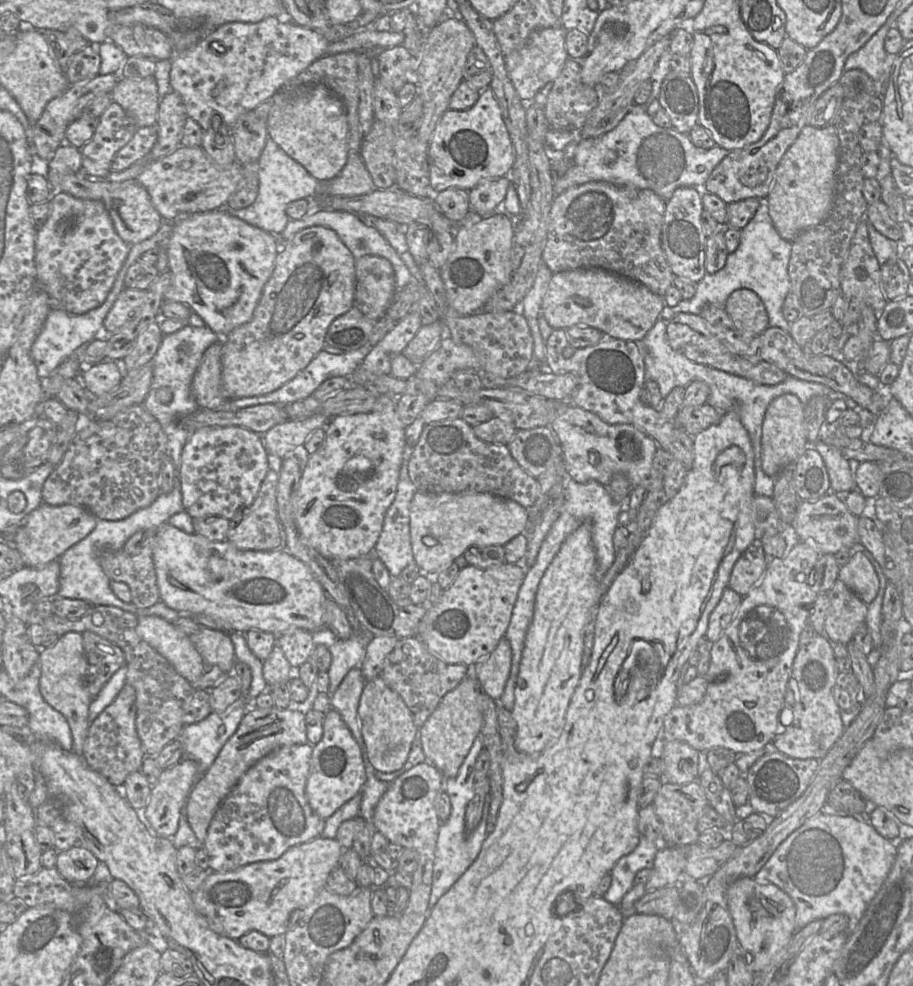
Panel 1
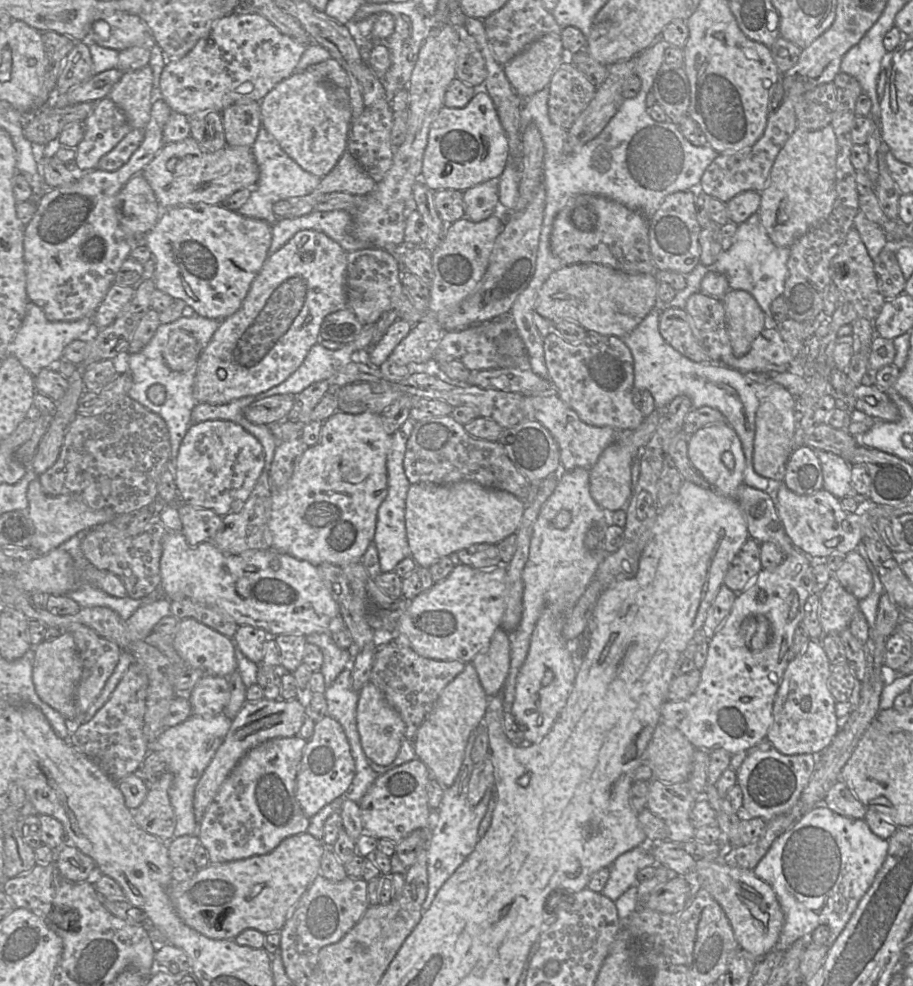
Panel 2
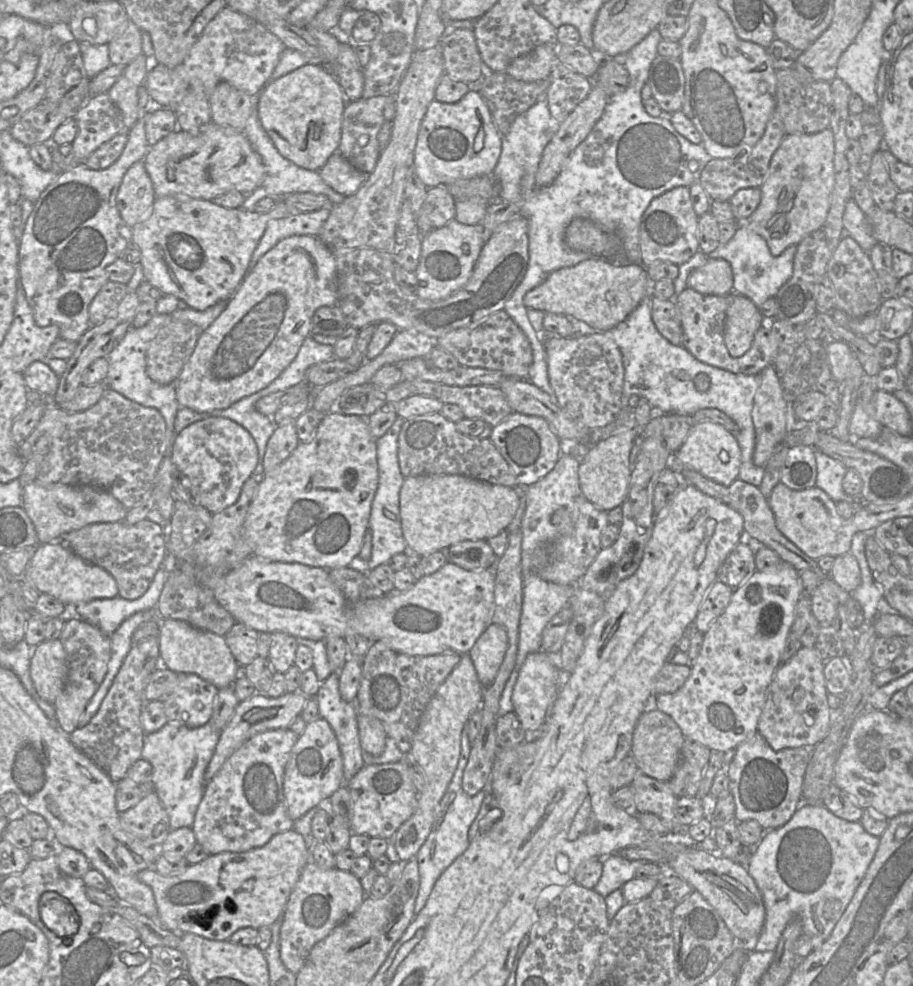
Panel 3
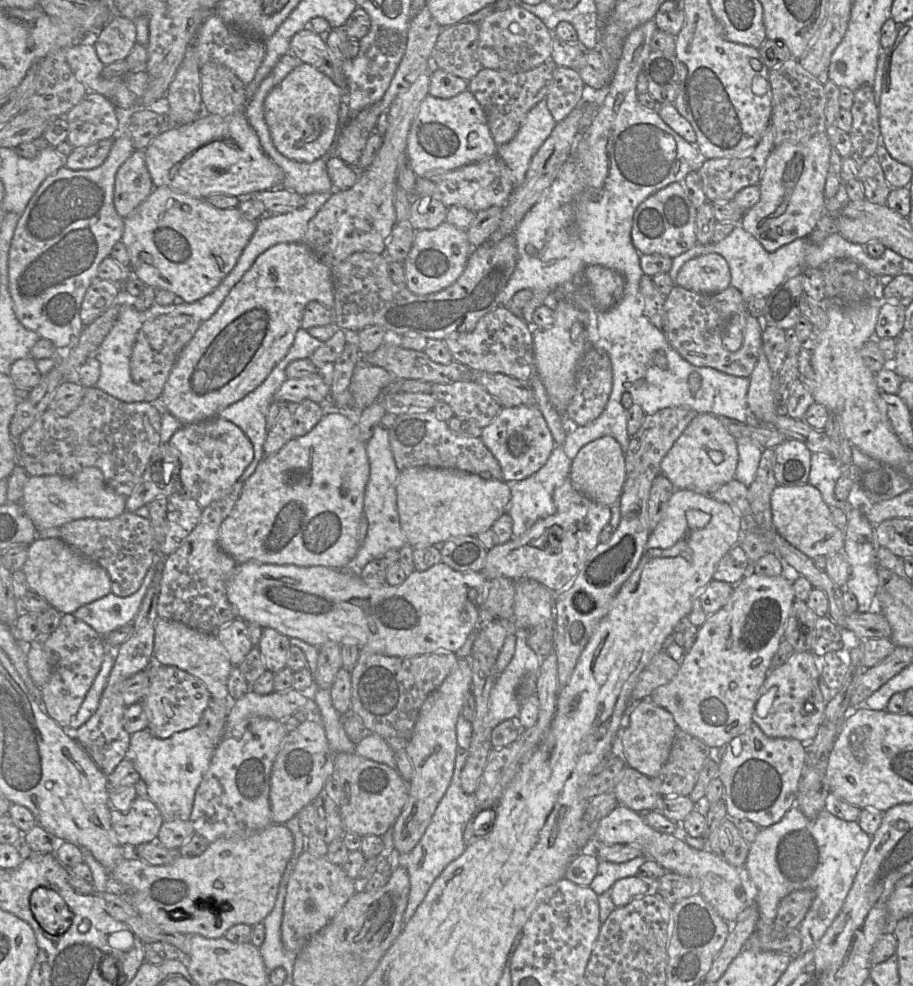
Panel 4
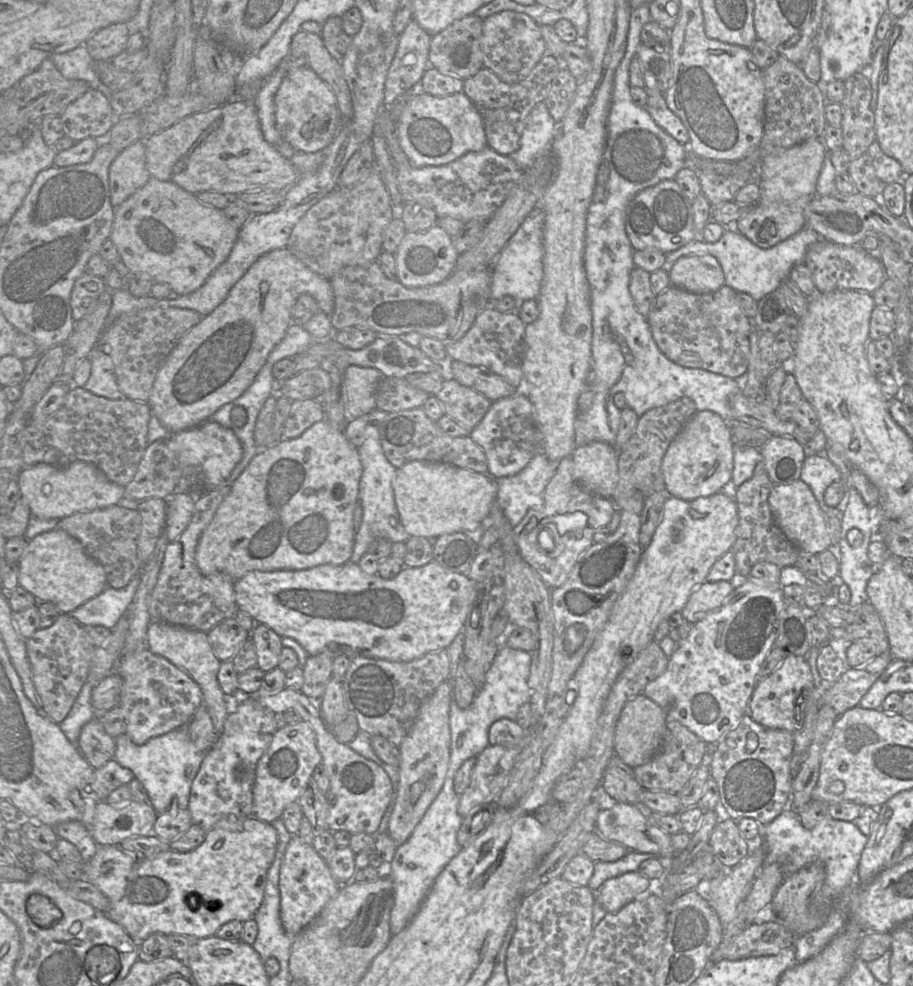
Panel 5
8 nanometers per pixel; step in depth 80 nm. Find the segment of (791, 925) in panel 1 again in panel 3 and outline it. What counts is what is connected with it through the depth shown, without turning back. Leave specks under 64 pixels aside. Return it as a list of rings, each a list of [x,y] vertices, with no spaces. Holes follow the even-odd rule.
[[[662,843],[671,871],[700,892],[717,910],[735,937],[737,947],[745,952],[755,950],[764,926],[766,909],[761,891],[745,866],[721,855],[713,855],[697,847],[681,843]]]

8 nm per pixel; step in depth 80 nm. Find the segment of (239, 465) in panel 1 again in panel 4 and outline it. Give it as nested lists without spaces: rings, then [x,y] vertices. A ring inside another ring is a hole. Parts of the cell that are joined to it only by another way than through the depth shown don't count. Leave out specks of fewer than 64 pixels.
[[[218,416],[183,425],[169,444],[179,459],[176,491],[193,498],[202,508],[226,495],[254,458],[253,445],[246,434]]]

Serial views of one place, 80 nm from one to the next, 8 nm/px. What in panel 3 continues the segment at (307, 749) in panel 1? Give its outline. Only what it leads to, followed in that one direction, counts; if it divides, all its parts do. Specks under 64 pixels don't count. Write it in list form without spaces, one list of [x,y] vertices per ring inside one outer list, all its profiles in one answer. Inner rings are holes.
[[[289,729],[259,733],[244,742],[206,784],[192,830],[208,856],[249,851],[265,845],[280,832],[293,830],[283,782],[285,766],[298,738]]]

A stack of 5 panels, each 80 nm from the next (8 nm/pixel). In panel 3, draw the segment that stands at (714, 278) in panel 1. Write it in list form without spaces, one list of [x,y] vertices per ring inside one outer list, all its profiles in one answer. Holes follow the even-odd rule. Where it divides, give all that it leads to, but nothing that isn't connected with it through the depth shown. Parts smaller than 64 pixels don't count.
[[[748,219],[737,221],[738,229],[726,244],[720,244],[709,254],[699,250],[688,261],[679,265],[679,274],[673,281],[674,294],[670,301],[676,304],[678,295],[687,288],[687,279],[690,273],[714,258],[723,258],[729,262],[733,273],[733,291],[748,297],[757,307],[761,306],[770,297],[776,296],[782,285],[792,276],[797,245],[791,245],[778,256],[773,256],[766,240],[749,227]]]

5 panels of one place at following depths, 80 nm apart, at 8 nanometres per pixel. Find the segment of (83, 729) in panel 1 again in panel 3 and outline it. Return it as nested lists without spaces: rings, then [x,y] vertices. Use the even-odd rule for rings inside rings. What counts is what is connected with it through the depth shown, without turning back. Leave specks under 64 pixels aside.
[[[59,638],[44,640],[32,648],[30,677],[38,695],[53,704],[67,679],[67,658]]]

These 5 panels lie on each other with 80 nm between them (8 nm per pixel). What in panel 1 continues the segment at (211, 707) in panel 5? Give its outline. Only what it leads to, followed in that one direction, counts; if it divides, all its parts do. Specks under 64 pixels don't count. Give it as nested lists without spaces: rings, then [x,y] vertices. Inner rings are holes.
[[[202,626],[189,637],[205,664],[216,665],[222,671],[232,674],[236,656],[229,634]]]

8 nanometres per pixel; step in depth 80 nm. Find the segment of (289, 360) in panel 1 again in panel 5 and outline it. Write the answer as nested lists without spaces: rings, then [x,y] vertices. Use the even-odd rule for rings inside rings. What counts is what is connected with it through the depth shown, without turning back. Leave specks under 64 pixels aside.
[[[286,247],[262,255],[231,288],[225,300],[186,332],[170,352],[149,395],[152,415],[175,433],[199,425],[220,407],[238,398],[252,384],[269,353],[285,336],[292,323],[291,310],[297,298],[304,293],[316,300],[322,312],[332,315],[335,297],[329,279],[309,269]]]

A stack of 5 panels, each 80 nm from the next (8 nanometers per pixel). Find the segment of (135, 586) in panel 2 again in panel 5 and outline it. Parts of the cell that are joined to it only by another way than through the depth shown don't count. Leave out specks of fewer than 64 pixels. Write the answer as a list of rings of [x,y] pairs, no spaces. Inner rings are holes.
[[[116,504],[102,509],[76,512],[60,520],[41,519],[32,515],[24,537],[31,540],[35,536],[55,528],[64,530],[76,538],[87,554],[103,566],[108,586],[112,588],[120,589],[127,586],[142,568],[137,553],[137,539],[141,530],[141,515],[137,510]]]

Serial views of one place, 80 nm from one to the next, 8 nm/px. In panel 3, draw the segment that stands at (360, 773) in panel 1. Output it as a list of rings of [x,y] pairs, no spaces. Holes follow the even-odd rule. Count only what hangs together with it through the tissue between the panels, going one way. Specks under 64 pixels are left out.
[[[322,718],[307,723],[303,734],[299,736],[293,746],[290,758],[285,766],[283,789],[288,816],[293,821],[304,816],[311,809],[317,807],[322,800],[328,799],[344,783],[342,756],[330,725]]]

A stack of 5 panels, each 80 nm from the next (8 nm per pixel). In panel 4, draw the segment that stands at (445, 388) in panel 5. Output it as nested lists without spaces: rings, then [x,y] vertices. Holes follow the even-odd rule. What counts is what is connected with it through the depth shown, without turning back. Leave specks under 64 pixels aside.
[[[474,381],[432,383],[430,392],[437,400],[446,402],[455,417],[473,420],[481,428],[488,426],[502,409],[488,391]]]

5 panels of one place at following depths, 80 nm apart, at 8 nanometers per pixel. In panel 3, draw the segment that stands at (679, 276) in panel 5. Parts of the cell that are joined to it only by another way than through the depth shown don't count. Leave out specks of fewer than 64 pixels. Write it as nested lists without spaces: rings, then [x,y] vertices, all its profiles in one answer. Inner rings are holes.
[[[723,258],[710,259],[690,273],[687,287],[704,295],[720,296],[733,293],[731,265]]]

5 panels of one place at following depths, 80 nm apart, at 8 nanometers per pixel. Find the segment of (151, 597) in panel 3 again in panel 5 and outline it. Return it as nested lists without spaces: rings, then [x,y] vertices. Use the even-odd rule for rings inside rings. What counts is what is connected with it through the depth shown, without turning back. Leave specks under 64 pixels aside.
[[[140,572],[127,586],[120,589],[107,586],[100,594],[66,614],[70,614],[83,626],[103,626],[111,629],[133,603],[139,585]]]

